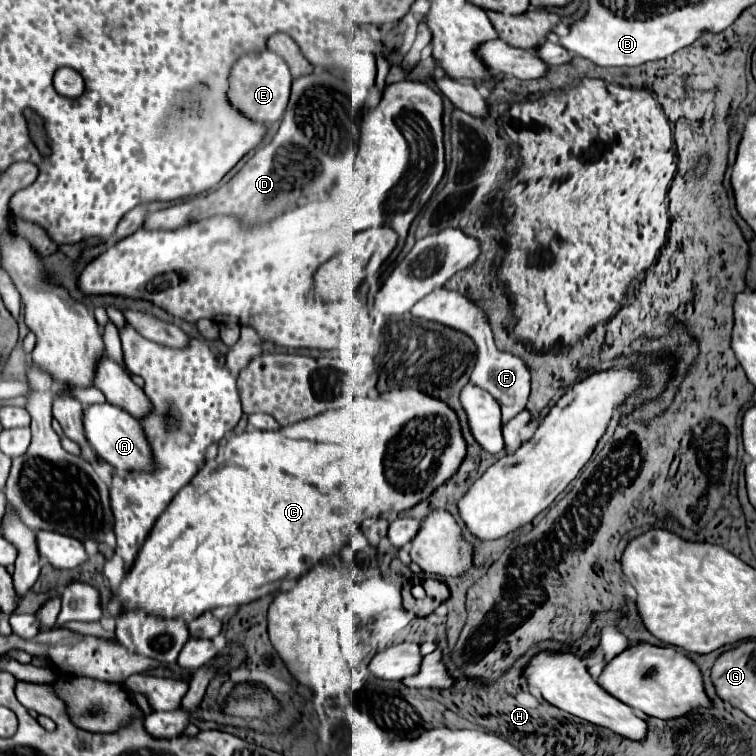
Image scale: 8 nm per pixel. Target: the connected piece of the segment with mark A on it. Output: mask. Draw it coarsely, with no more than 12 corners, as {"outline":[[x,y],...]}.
{"outline":[[110,402],[84,410],[88,444],[114,470],[150,470],[142,424]]}

